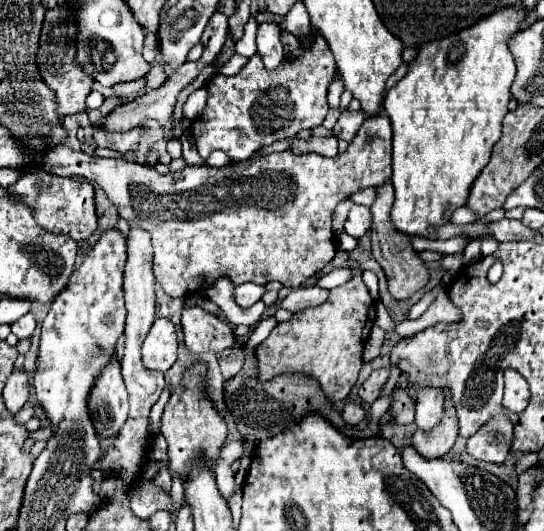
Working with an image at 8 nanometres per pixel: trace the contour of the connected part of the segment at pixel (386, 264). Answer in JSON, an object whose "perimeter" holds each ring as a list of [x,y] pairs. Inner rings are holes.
{"perimeter":[[[387,182],[385,186],[377,188],[379,196],[375,200],[375,204],[371,206],[371,214],[373,214],[373,226],[371,226],[371,242],[373,242],[373,258],[383,266],[385,274],[387,274],[387,282],[389,282],[389,292],[395,300],[405,300],[409,296],[413,296],[417,290],[421,290],[421,286],[427,284],[429,280],[429,272],[425,268],[425,264],[417,258],[415,250],[411,248],[407,236],[399,236],[399,232],[395,232],[395,228],[391,228],[391,204],[393,204],[393,186]]]}

